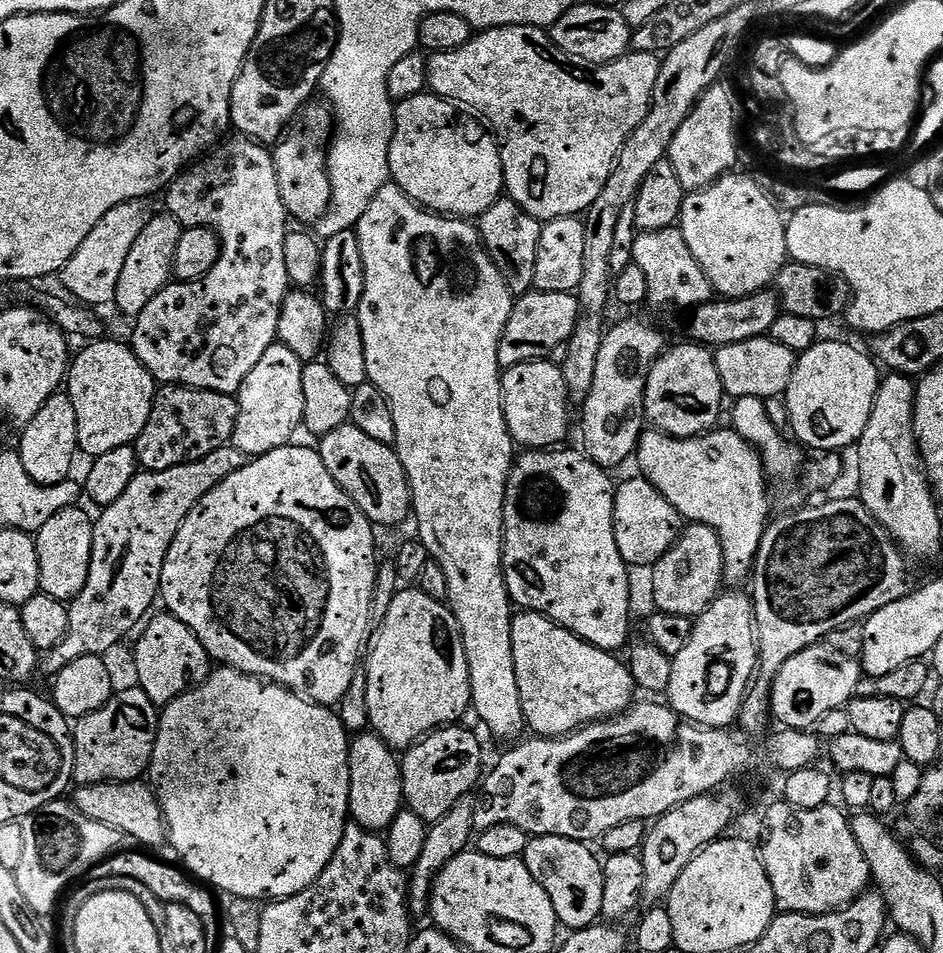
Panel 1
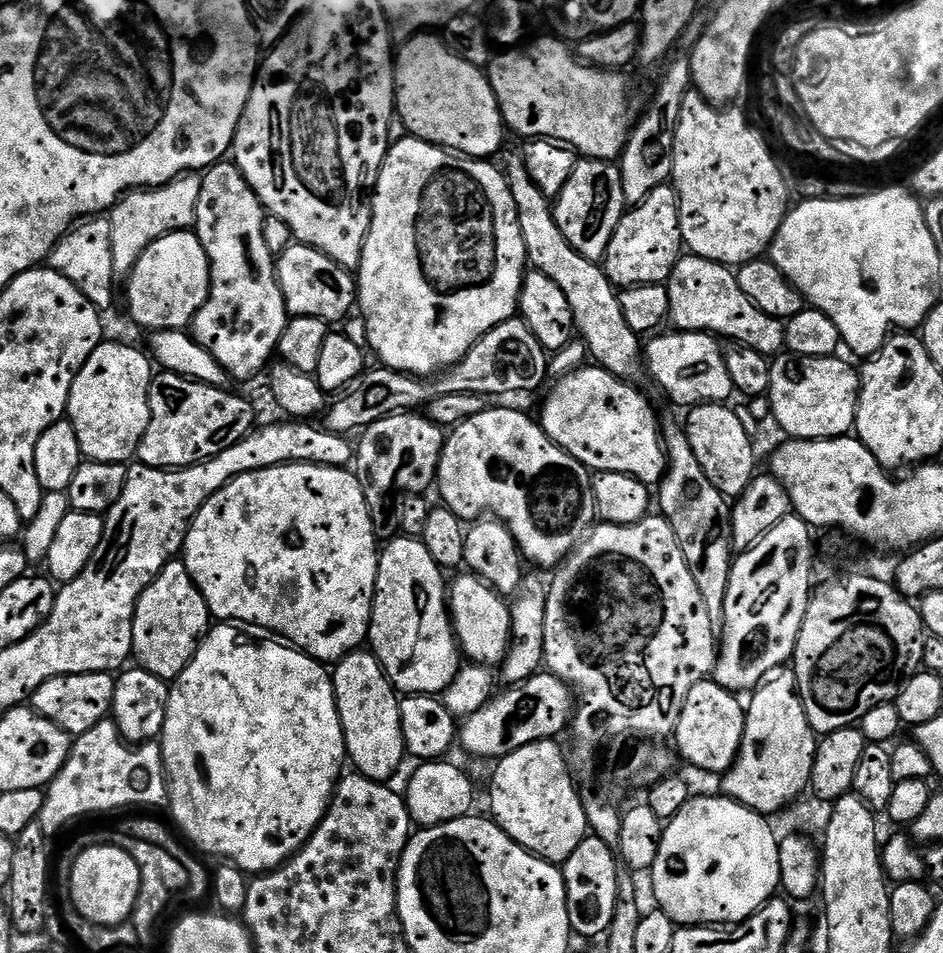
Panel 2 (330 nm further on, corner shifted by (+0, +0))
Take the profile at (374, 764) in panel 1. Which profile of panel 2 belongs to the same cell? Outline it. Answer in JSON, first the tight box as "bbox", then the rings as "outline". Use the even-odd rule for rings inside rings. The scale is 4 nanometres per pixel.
{"bbox":[331,651,406,781],"outline":[[[371,651],[349,652],[335,665],[331,673],[336,691],[336,709],[344,731],[347,759],[357,773],[371,780],[391,781],[396,767],[406,760],[402,722],[400,721],[401,697],[392,687],[382,666]]]}

